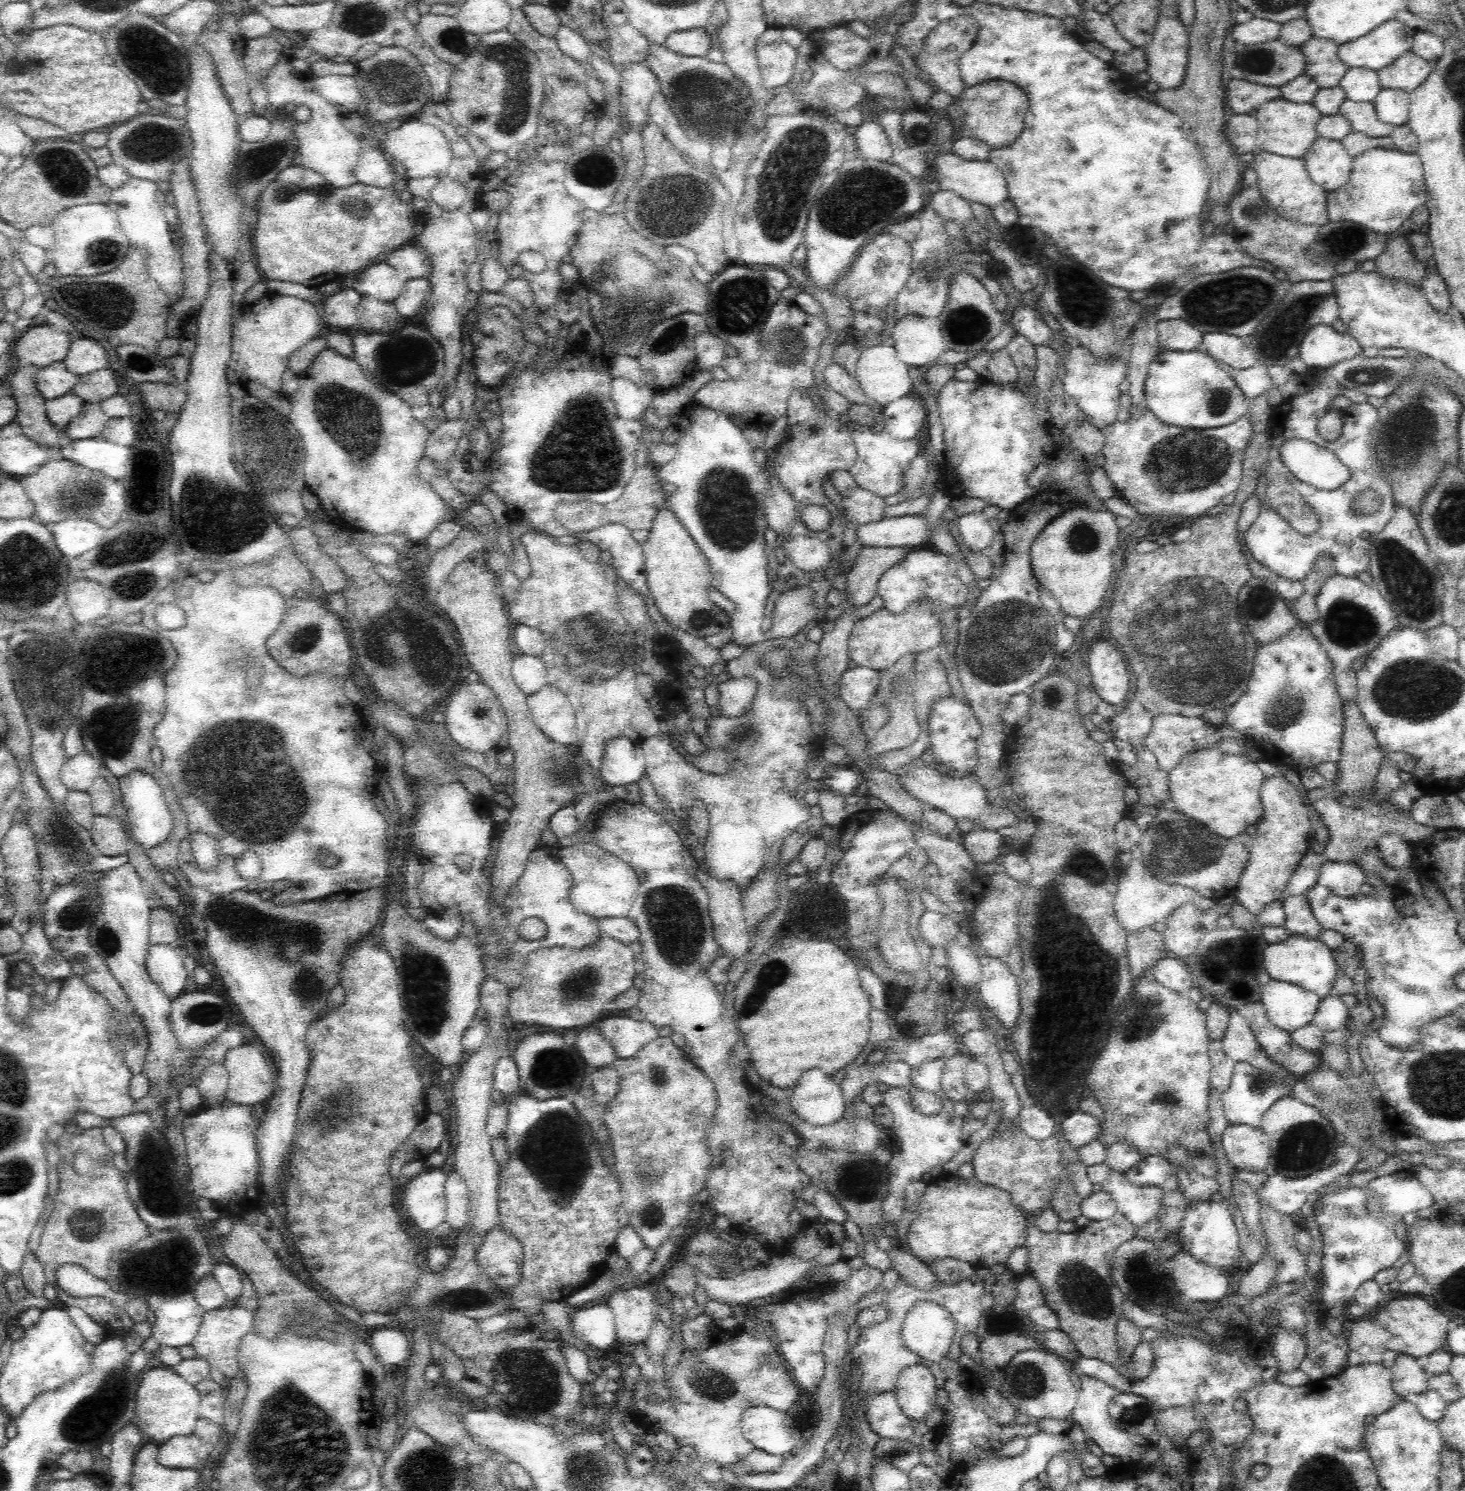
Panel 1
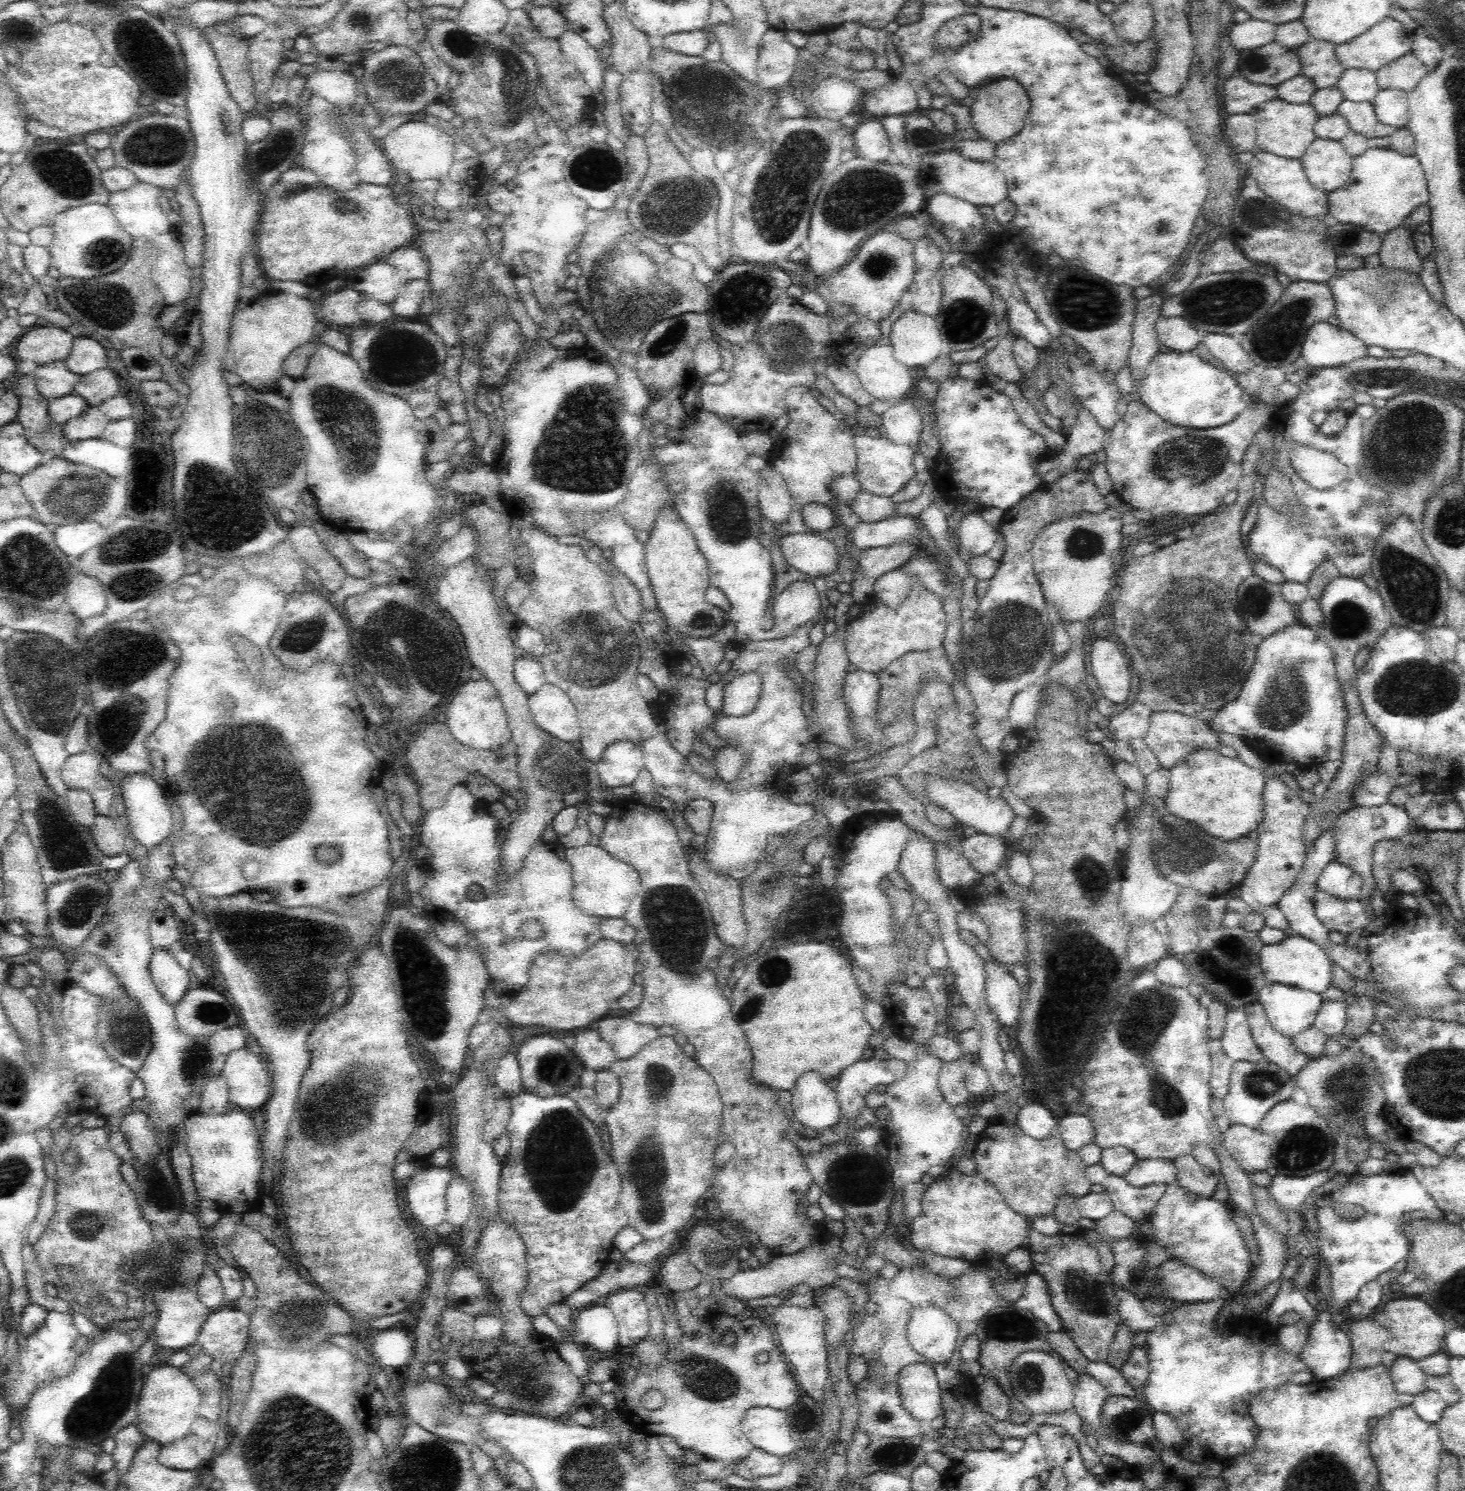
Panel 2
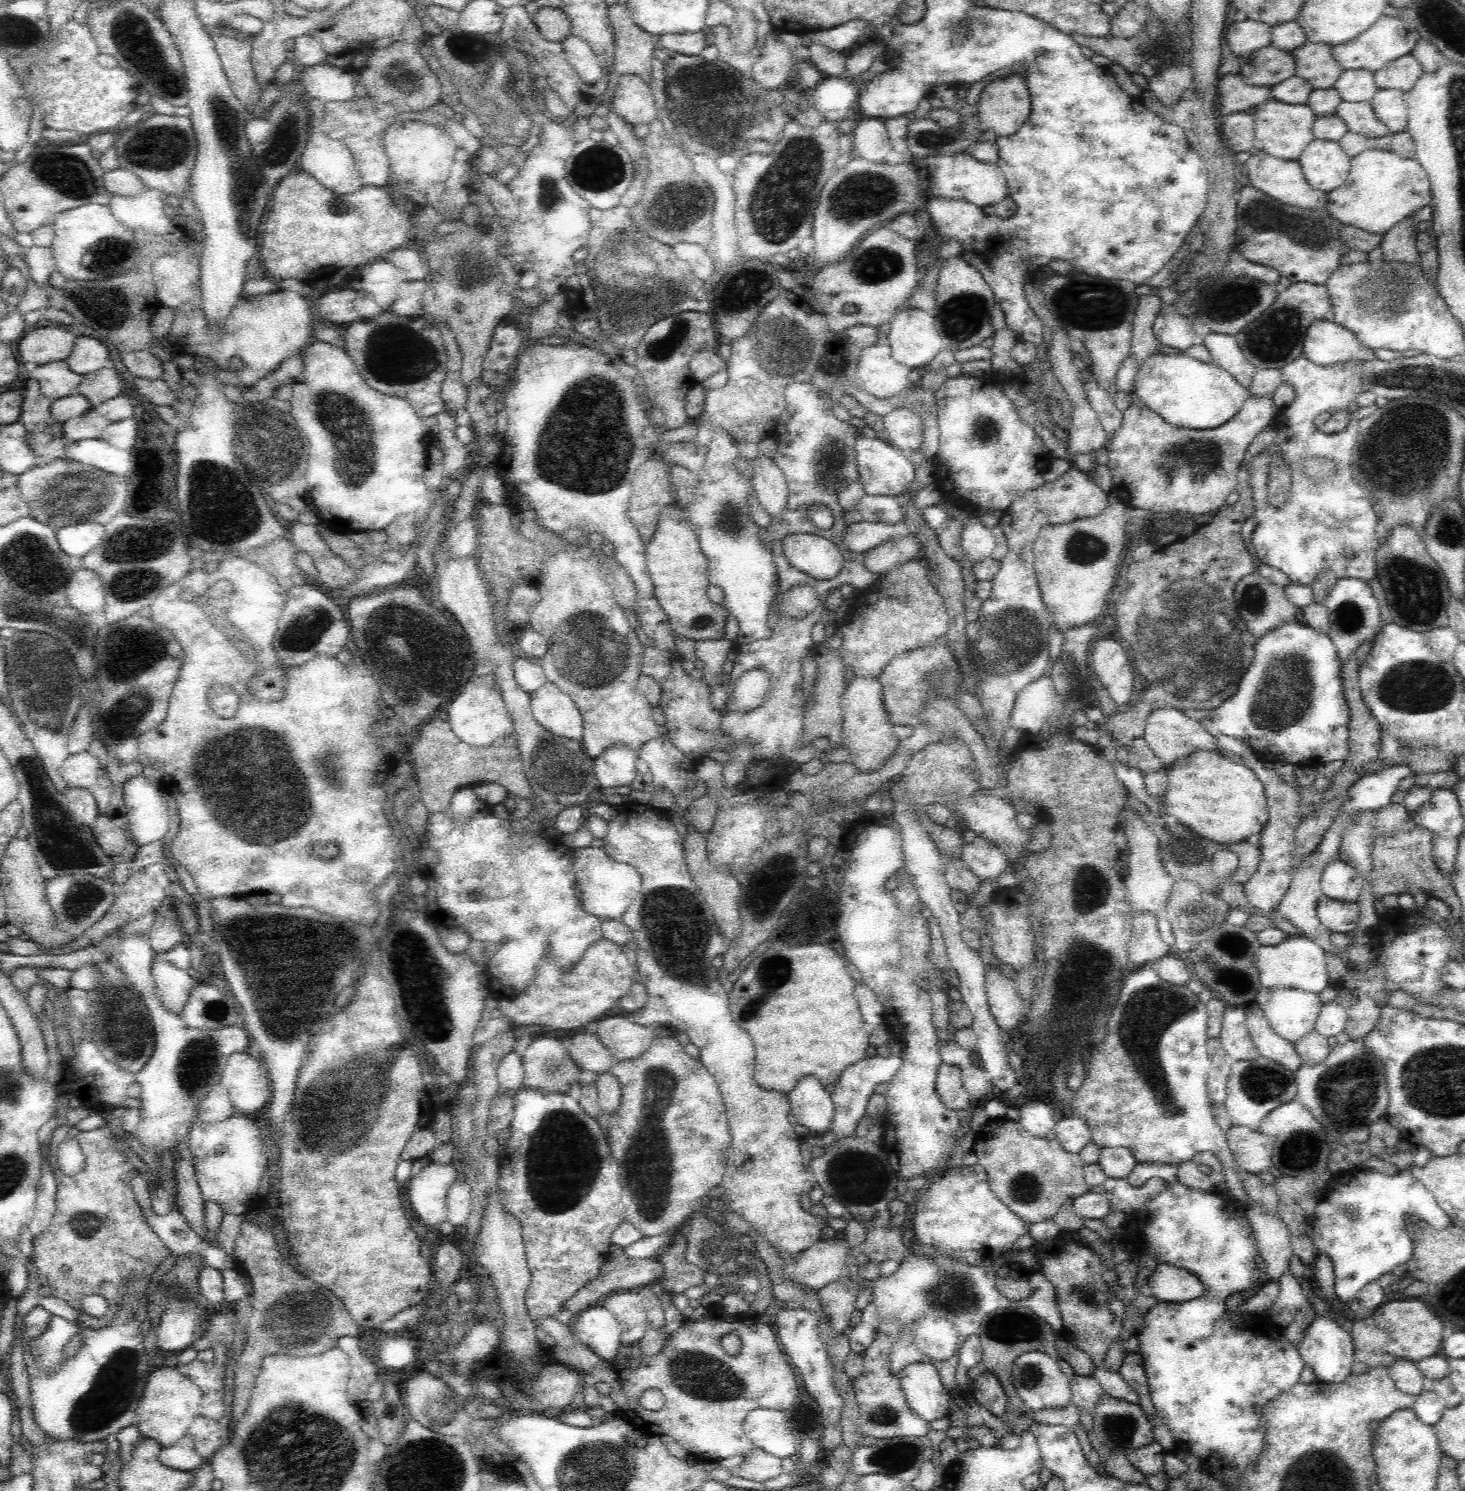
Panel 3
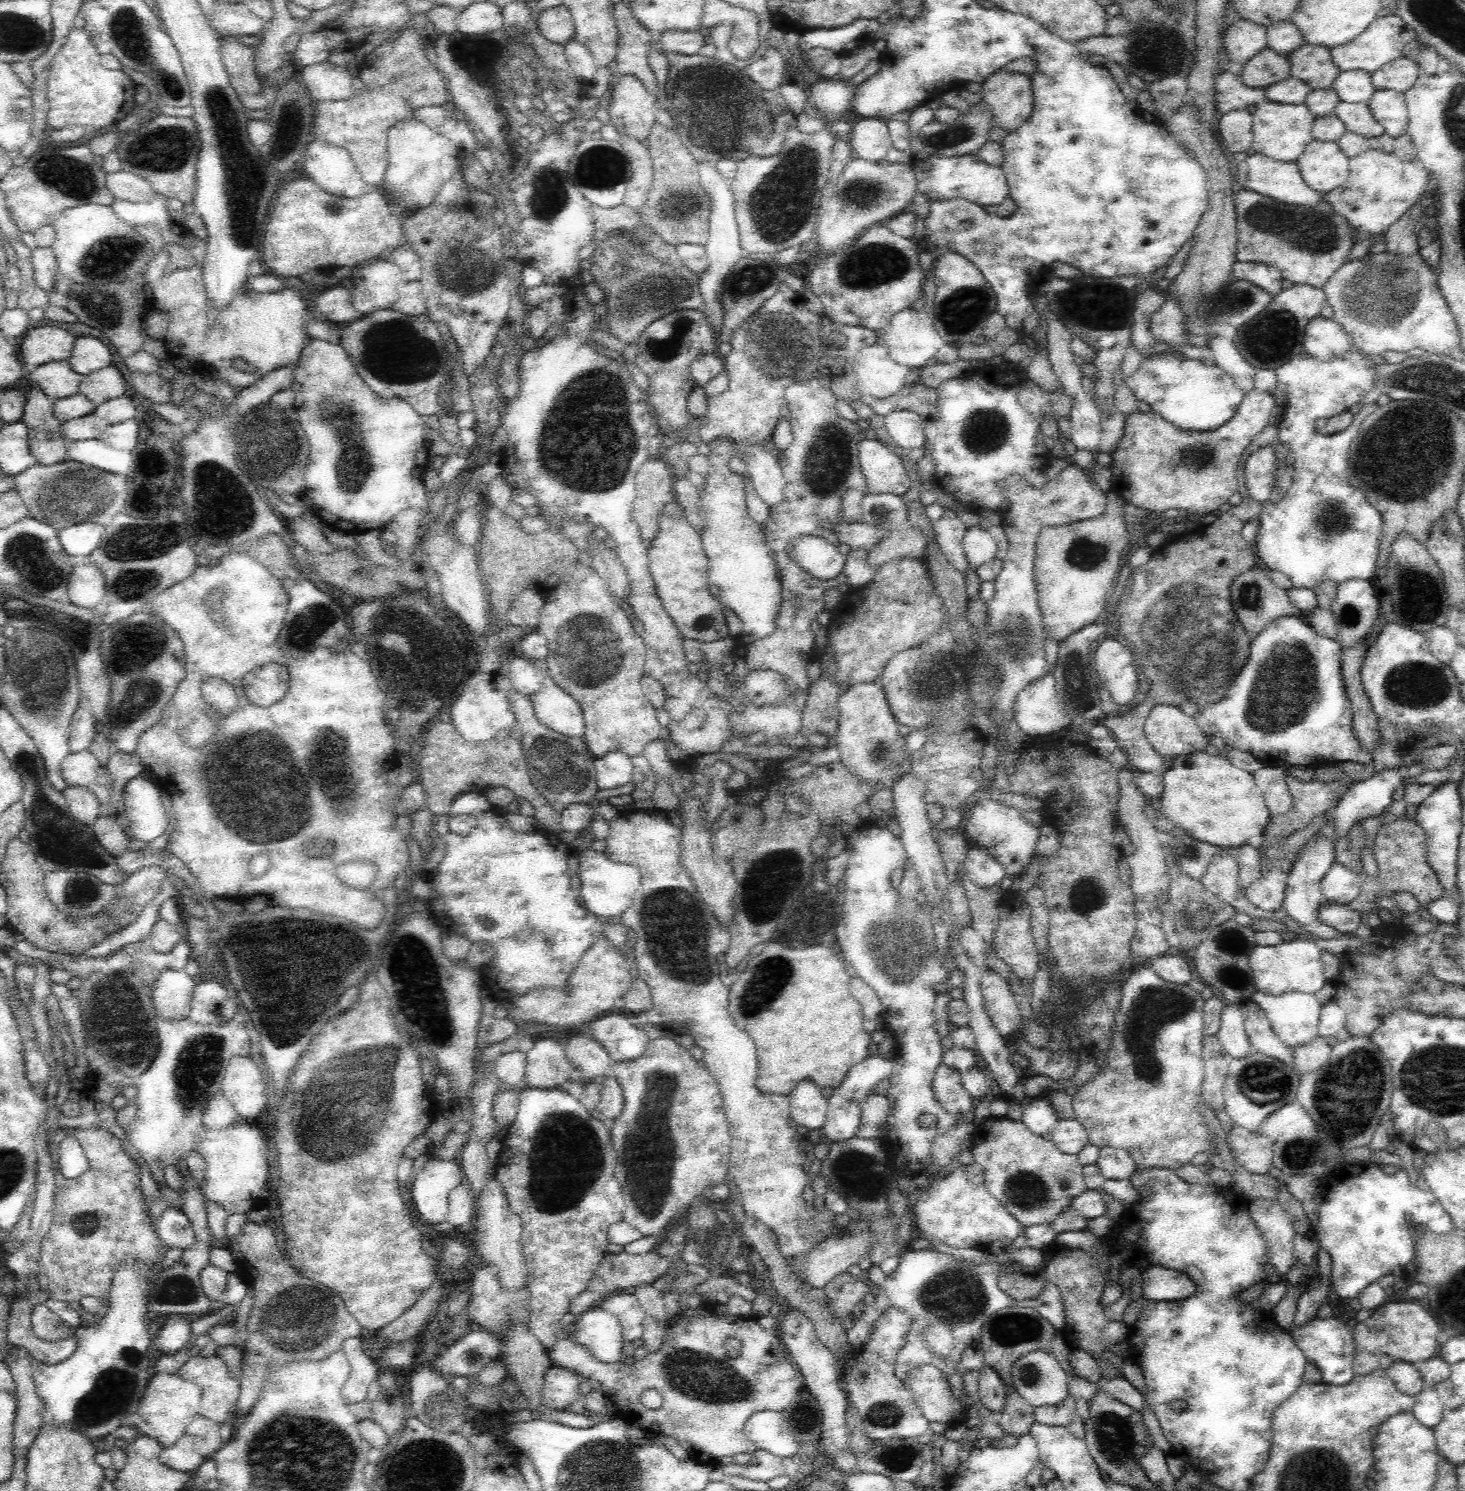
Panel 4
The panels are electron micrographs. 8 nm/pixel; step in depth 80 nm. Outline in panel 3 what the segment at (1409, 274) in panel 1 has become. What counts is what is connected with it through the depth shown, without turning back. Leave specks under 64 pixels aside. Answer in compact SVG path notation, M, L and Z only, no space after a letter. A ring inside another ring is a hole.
M1406 217L1383 234L1380 249L1384 260L1410 264L1419 260L1416 246L1417 223L1416 217Z

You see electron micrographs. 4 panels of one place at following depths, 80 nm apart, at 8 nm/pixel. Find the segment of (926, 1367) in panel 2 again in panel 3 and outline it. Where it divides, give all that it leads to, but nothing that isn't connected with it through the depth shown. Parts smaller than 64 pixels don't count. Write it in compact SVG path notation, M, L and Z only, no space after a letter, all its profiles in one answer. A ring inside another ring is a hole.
M926 1362L910 1364L898 1372L906 1393L908 1407L928 1423L949 1416L952 1393L944 1389L936 1365Z

